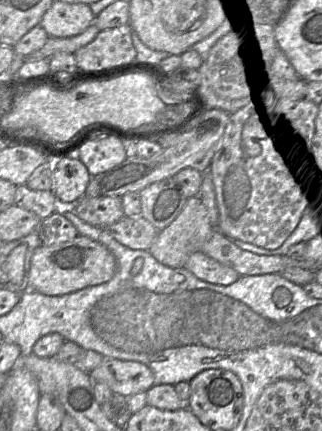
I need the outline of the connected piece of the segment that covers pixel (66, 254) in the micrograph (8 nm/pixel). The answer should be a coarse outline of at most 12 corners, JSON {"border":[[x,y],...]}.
{"border":[[78,235],[33,252],[28,285],[49,296],[111,280],[114,255]]}

